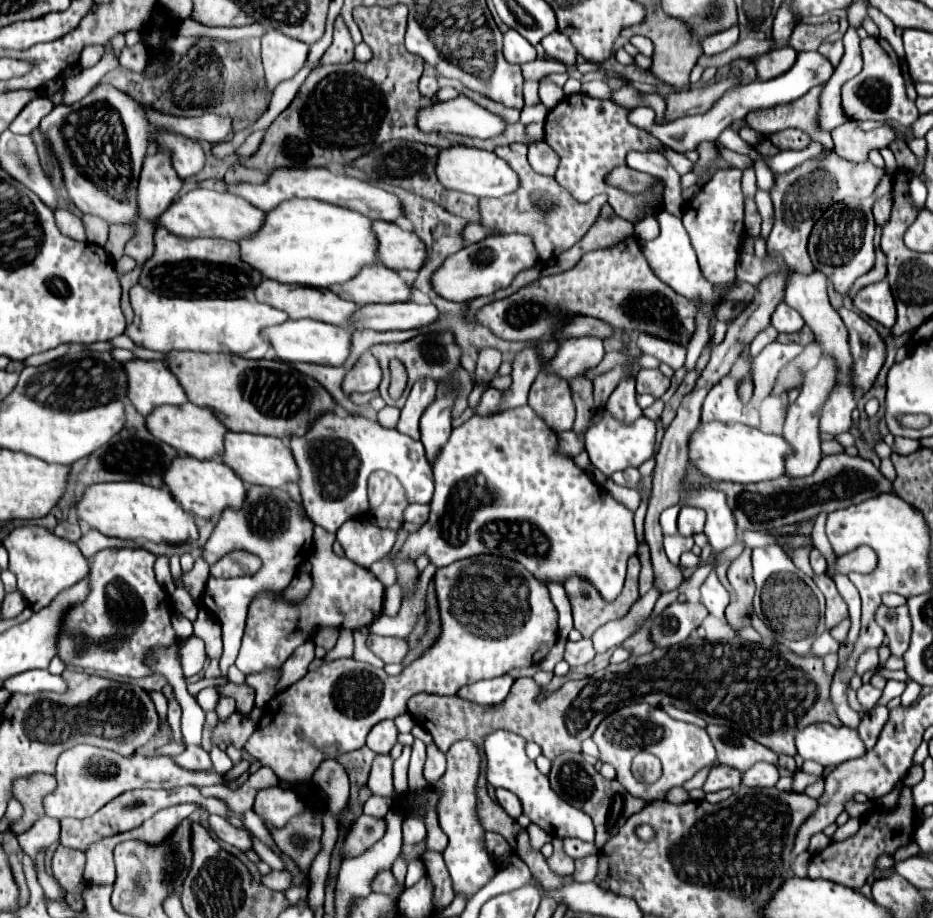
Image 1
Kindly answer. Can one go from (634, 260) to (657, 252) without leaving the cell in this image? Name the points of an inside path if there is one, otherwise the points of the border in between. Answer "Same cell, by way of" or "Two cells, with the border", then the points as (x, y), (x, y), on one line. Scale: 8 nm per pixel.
Two cells, with the border (641, 240), (642, 251), (652, 271), (666, 285), (672, 287), (678, 295), (683, 295), (689, 302), (692, 302), (693, 306), (696, 306), (697, 313)

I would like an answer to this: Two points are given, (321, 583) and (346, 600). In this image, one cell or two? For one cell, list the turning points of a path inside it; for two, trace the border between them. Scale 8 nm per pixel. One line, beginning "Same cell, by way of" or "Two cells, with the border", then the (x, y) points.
Same cell, by way of (335, 591)

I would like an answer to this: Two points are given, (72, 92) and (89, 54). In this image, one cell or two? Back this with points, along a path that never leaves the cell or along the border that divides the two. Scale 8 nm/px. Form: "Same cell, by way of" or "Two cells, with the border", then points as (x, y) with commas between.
Two cells, with the border (83, 70), (94, 67), (102, 59), (104, 45)

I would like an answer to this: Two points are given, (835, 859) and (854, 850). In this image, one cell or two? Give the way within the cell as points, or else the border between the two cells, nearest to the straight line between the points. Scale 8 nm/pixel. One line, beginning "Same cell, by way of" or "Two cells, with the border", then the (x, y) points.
Same cell, by way of (845, 858)

